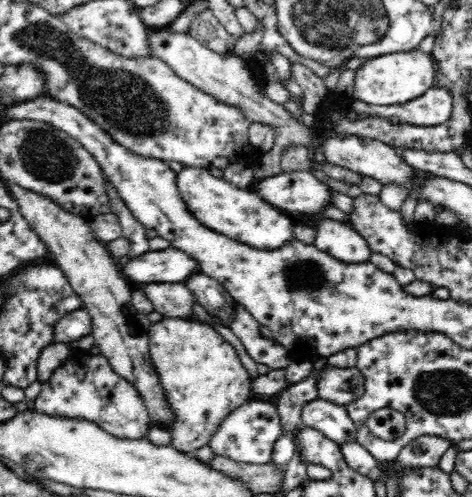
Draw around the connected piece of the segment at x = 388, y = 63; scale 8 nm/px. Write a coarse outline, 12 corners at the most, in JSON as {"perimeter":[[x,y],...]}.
{"perimeter":[[419,49],[368,59],[352,97],[406,104],[434,87]]}

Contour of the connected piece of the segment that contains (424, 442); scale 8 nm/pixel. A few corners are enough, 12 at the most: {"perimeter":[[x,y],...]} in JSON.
{"perimeter":[[420,436],[400,450],[406,467],[436,467],[450,445]]}

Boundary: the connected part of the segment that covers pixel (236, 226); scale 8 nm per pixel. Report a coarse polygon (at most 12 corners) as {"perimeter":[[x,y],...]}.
{"perimeter":[[207,167],[176,186],[204,225],[257,249],[296,239],[295,217]]}

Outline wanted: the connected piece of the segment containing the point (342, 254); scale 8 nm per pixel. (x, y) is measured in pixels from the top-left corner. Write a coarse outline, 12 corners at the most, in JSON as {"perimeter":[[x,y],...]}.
{"perimeter":[[352,226],[315,235],[316,247],[345,263],[373,253]]}

